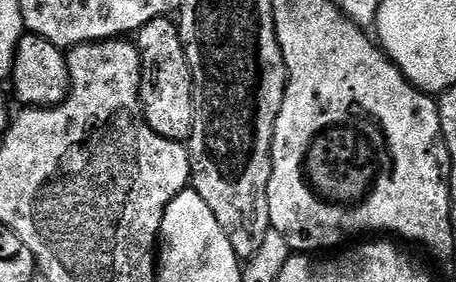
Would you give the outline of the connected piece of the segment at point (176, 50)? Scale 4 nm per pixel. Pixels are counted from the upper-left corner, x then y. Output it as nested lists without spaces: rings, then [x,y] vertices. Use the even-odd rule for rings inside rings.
[[[158,16],[153,22],[145,22],[145,26],[137,33],[137,47],[141,58],[141,86],[139,87],[139,101],[143,107],[145,122],[161,138],[178,140],[180,142],[190,141],[193,130],[193,118],[195,107],[193,106],[193,78],[191,67],[185,46],[181,42],[179,25],[171,16]]]

